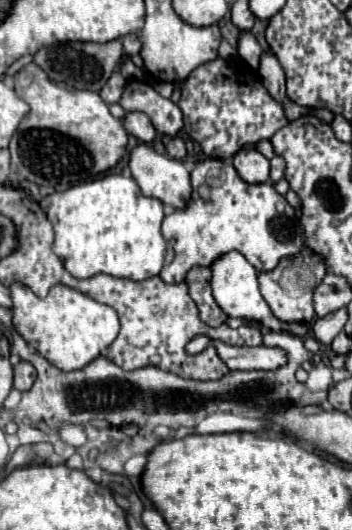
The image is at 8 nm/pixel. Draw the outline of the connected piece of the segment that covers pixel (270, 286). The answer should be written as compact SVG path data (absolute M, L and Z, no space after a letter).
M304 247L304 251L298 253L298 257L286 257L286 261L280 261L278 269L272 269L270 273L260 273L258 283L262 297L266 299L274 317L278 317L280 321L310 323L316 317L312 305L312 293L324 275L326 275L326 263L322 261L322 257Z

